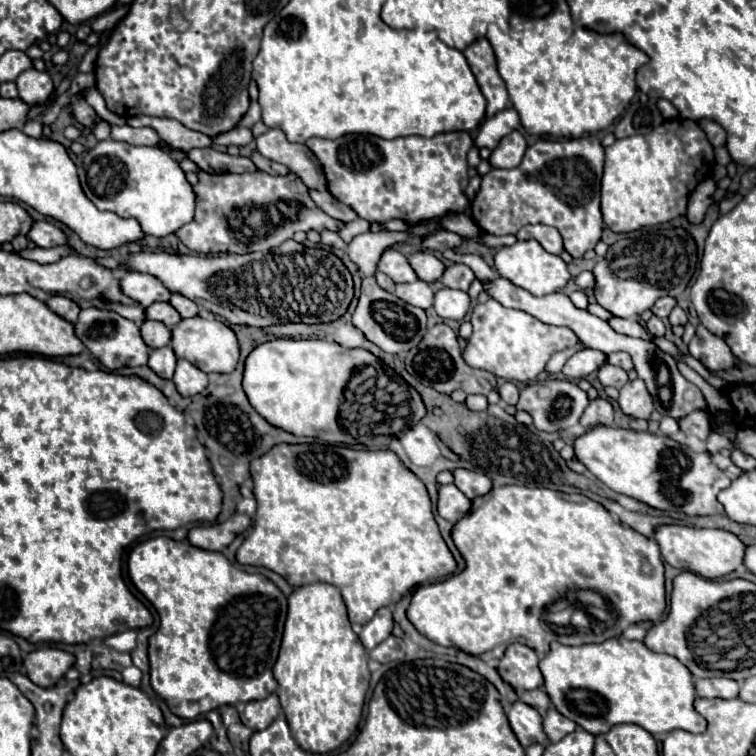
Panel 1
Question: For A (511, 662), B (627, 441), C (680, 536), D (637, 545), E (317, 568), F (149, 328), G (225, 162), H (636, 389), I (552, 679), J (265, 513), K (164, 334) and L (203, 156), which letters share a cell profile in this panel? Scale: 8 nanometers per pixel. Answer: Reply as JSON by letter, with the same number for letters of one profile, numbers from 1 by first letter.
{"A":1,"B":2,"C":3,"D":4,"E":5,"F":6,"G":7,"H":8,"I":9,"J":5,"K":6,"L":7}

